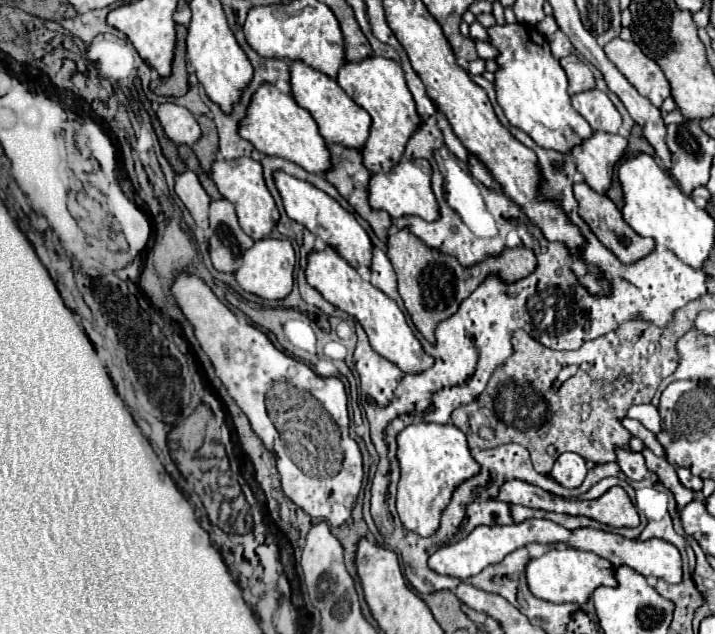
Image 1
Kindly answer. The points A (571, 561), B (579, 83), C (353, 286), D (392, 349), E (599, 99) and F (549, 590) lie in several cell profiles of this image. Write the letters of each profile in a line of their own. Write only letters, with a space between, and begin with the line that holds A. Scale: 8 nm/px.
A F
B
C D
E

